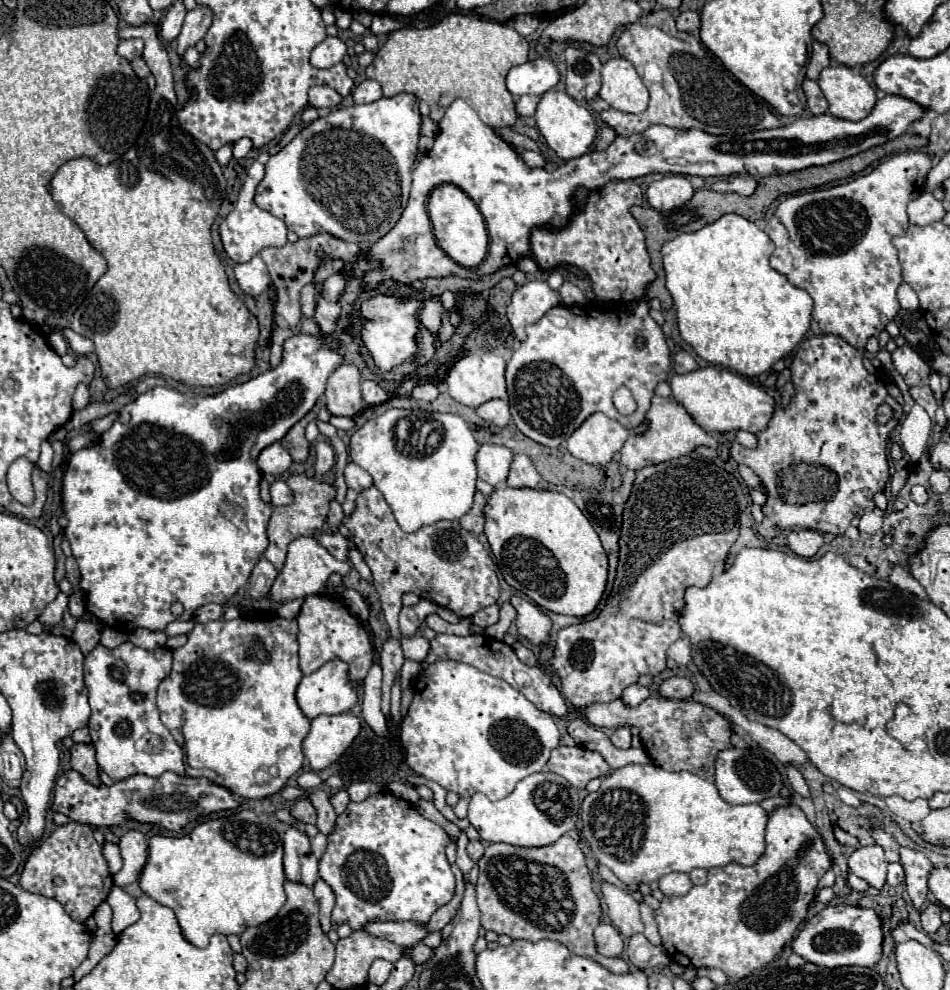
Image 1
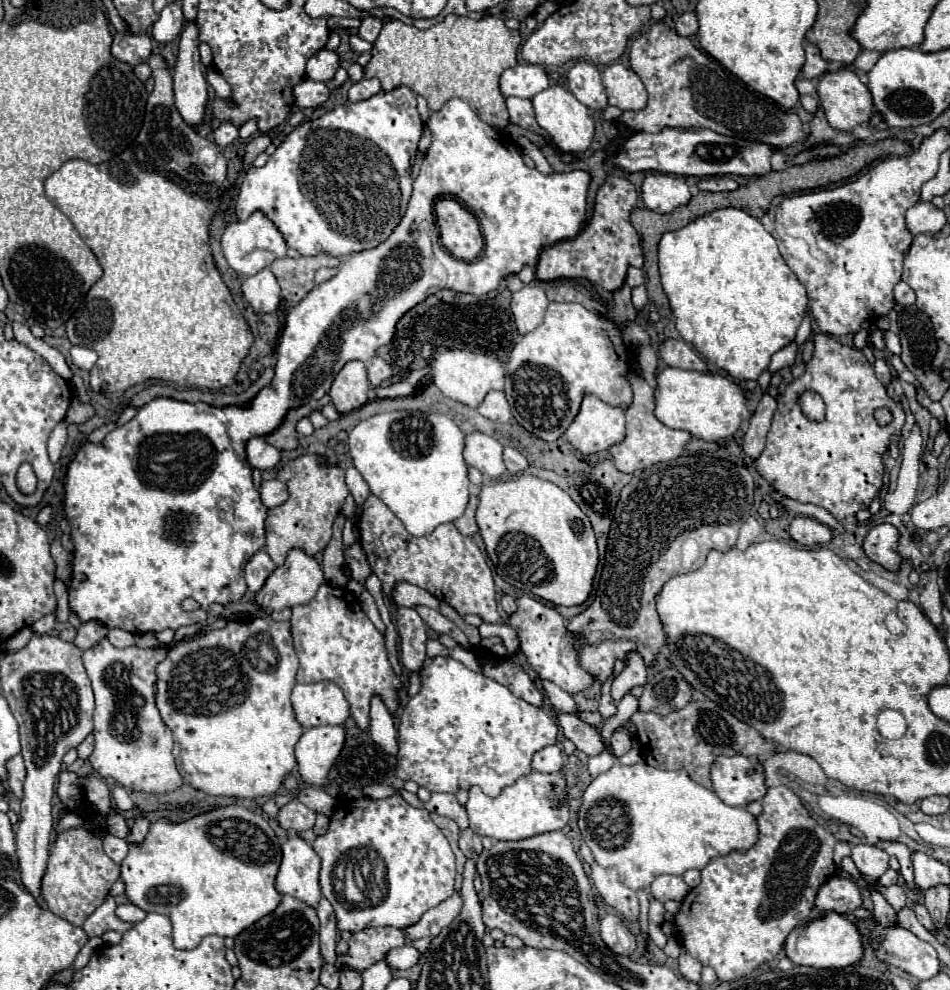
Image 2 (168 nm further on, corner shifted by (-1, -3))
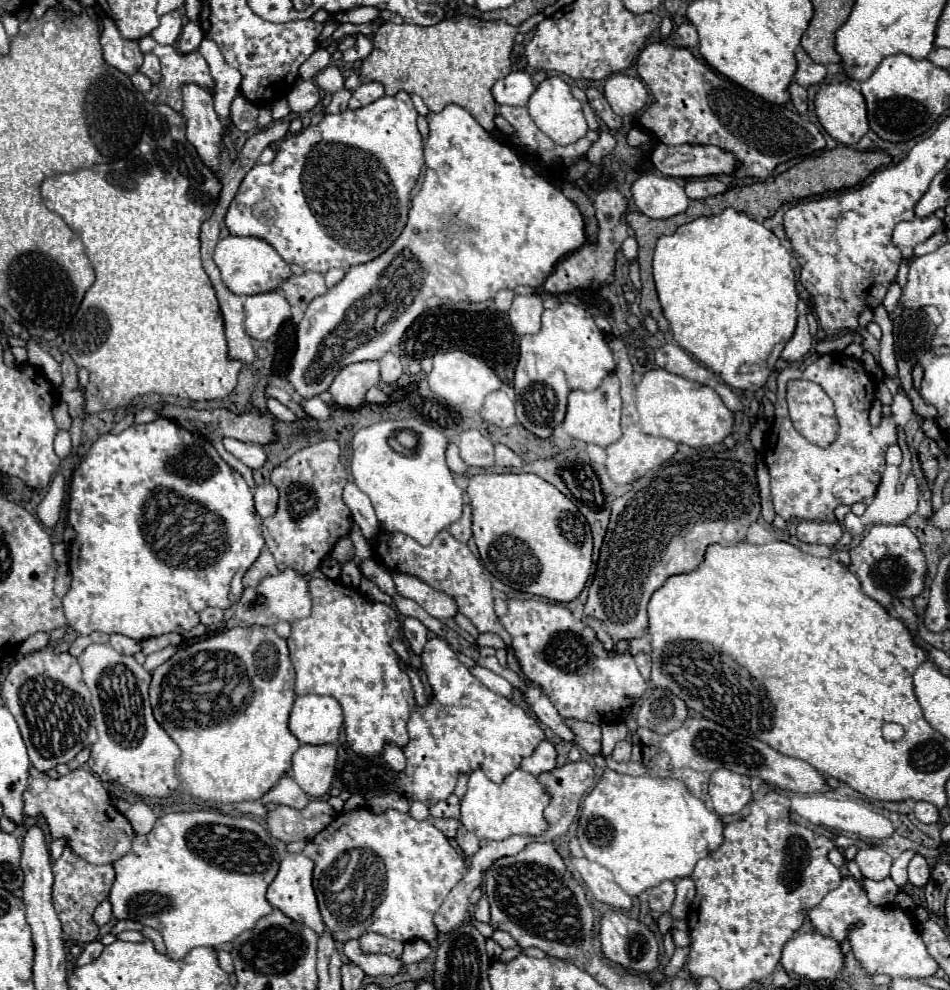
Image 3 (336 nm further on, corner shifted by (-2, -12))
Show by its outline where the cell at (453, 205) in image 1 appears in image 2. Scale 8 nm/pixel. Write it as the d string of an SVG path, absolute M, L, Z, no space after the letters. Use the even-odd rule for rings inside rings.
M439 198L435 214L443 246L455 258L475 260L483 250L483 236L475 216L453 198Z

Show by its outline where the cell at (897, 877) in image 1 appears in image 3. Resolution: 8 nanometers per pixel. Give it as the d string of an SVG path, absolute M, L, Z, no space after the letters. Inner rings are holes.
M886 877L886 879L882 879L882 881L870 881L870 879L864 879L862 885L864 885L866 893L868 893L870 903L876 905L876 907L880 907L880 905L882 905L882 907L892 905L896 893L900 891L900 889L896 887L896 883L894 883L890 877Z

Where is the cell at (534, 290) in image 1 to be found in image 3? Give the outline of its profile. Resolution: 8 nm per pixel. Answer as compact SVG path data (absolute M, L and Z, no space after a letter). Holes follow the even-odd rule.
M532 293L528 297L516 297L508 315L514 331L518 335L530 335L540 331L540 317L542 317L542 297Z

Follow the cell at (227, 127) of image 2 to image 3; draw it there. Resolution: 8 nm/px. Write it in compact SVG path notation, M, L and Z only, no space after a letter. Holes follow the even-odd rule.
M204 39L200 43L198 51L210 67L210 75L214 79L214 107L216 107L216 113L218 113L224 129L228 131L232 127L230 103L240 93L242 75L236 69L232 69L230 65L226 65L226 61L224 61L224 57L214 41Z

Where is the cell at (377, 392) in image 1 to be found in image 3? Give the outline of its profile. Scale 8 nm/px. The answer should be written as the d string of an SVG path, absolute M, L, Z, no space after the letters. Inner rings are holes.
M386 353L386 355L380 359L380 379L382 379L384 383L394 383L402 373L404 373L402 361L400 361L400 357L396 357L394 353Z

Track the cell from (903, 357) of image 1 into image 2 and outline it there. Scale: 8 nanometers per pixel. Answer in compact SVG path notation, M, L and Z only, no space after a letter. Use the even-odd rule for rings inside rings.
M885 330L883 332L883 338L885 338L885 346L891 354L899 354L901 352L901 344L899 344L899 336L891 330Z

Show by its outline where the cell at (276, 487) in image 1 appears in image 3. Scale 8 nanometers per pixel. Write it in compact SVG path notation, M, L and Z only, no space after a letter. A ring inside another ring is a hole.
M264 483L264 485L258 485L254 489L254 503L256 503L256 511L262 515L262 517L270 517L276 513L278 509L278 489L272 485L272 483Z

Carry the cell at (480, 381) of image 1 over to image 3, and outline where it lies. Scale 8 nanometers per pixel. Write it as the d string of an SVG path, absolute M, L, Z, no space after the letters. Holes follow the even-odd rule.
M448 351L448 353L434 355L434 369L428 375L428 385L432 393L442 397L450 405L464 407L470 411L480 411L486 395L492 391L498 391L502 387L502 381L482 359L468 355L464 351Z

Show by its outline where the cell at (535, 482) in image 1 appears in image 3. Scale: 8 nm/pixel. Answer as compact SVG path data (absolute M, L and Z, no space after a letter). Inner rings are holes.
M496 445L496 463L500 467L522 467L522 459L510 451L506 445Z

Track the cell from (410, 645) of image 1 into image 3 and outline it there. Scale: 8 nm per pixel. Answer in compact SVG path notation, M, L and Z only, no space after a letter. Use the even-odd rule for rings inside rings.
M472 667L470 669L470 673L478 679L478 681L482 681L490 691L494 691L494 693L498 693L498 695L502 695L502 697L506 697L506 699L510 699L512 697L512 685L504 679L504 677L500 677L500 675L496 675L496 673L492 673L492 671L488 671L488 669L484 669L484 667Z

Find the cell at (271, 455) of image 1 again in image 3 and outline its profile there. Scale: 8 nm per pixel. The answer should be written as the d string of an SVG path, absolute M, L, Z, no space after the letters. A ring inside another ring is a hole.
M224 439L224 447L234 457L238 457L244 465L248 465L250 469L260 469L268 459L264 449L260 445L254 445L254 443L244 443L238 439Z

